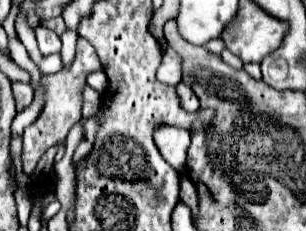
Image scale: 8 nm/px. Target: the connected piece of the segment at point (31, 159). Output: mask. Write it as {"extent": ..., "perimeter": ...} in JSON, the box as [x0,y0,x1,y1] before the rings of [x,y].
{"extent":[22,38,100,176],"perimeter":[[[78,38],[78,46],[76,46],[76,58],[74,64],[70,68],[64,68],[56,74],[50,76],[42,76],[42,86],[44,86],[44,108],[40,118],[28,126],[24,130],[24,154],[22,154],[22,167],[25,174],[31,176],[36,169],[36,164],[40,160],[40,156],[54,146],[56,142],[64,140],[68,130],[80,122],[82,118],[82,90],[86,86],[86,76],[100,70],[100,58],[94,52],[94,48],[88,44],[88,40]]]}

